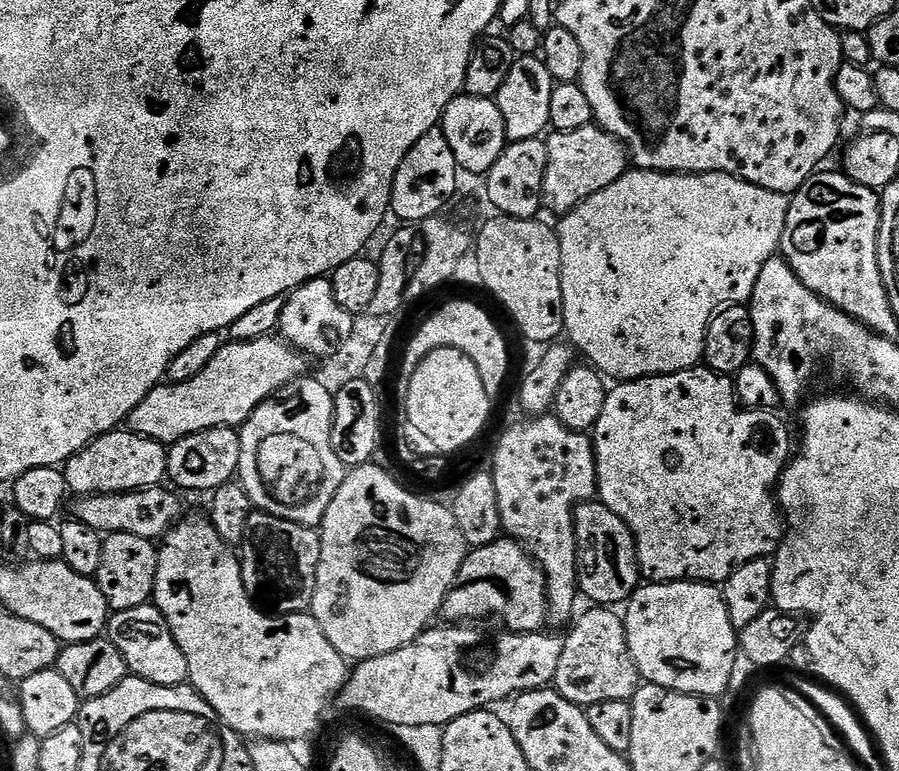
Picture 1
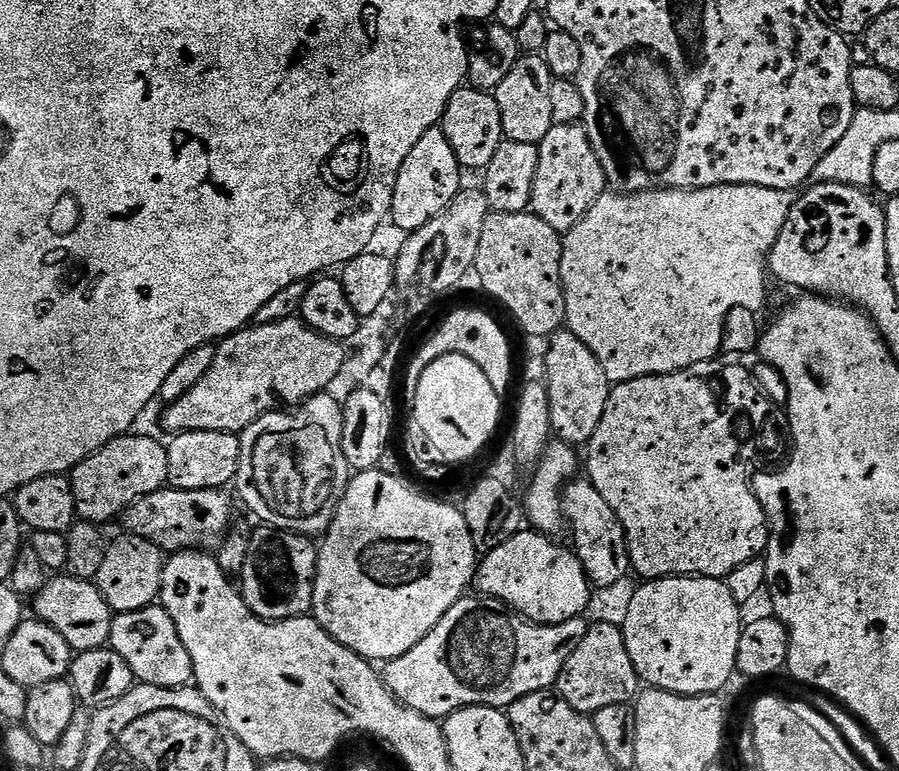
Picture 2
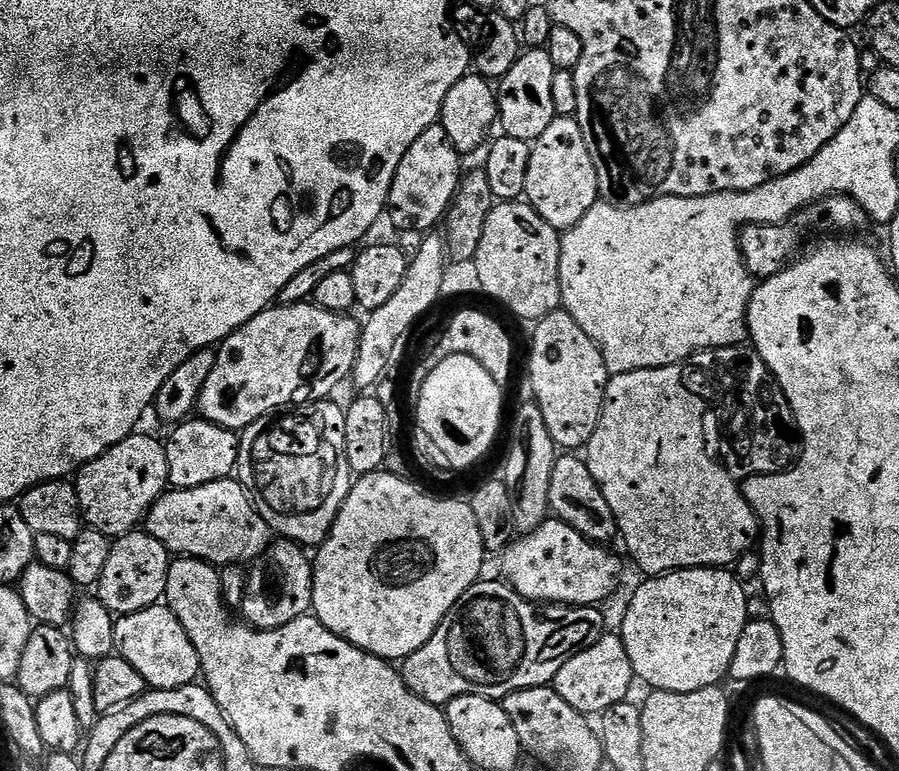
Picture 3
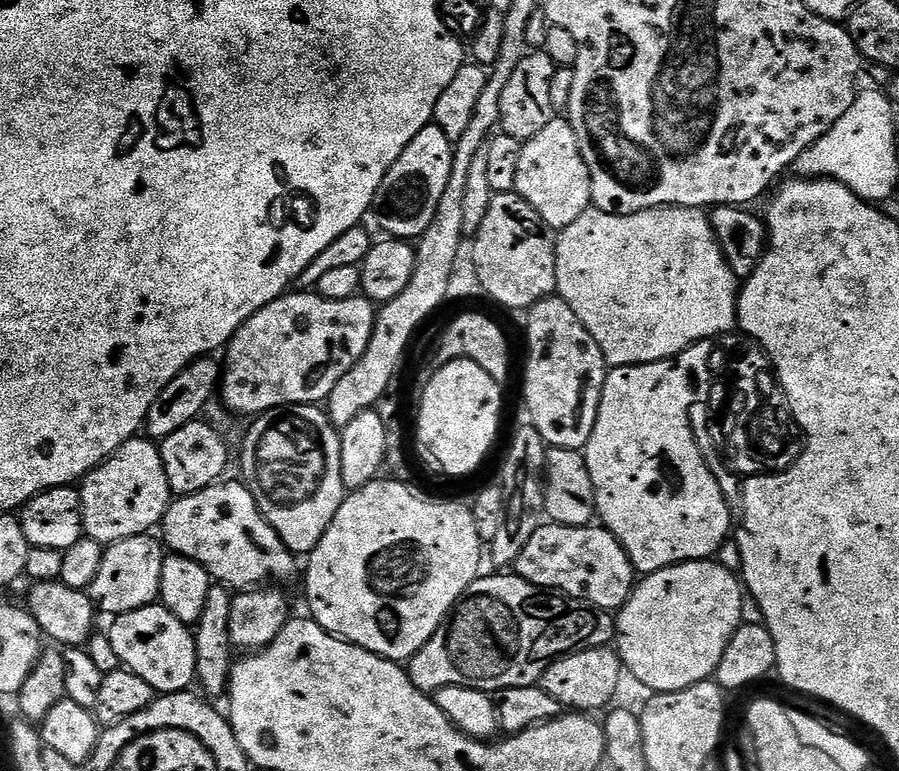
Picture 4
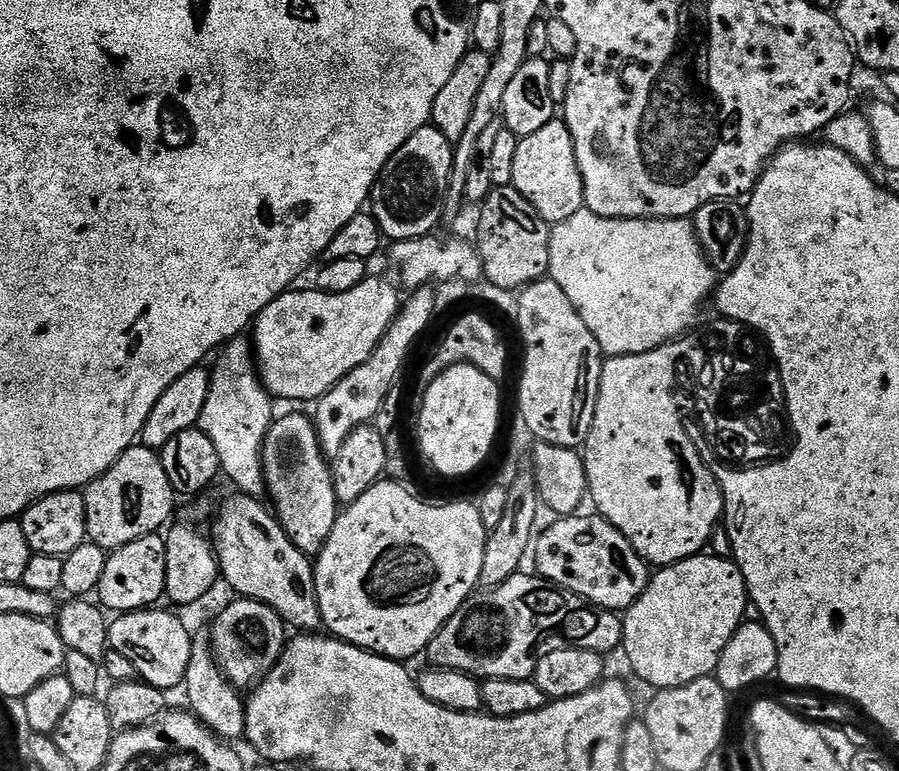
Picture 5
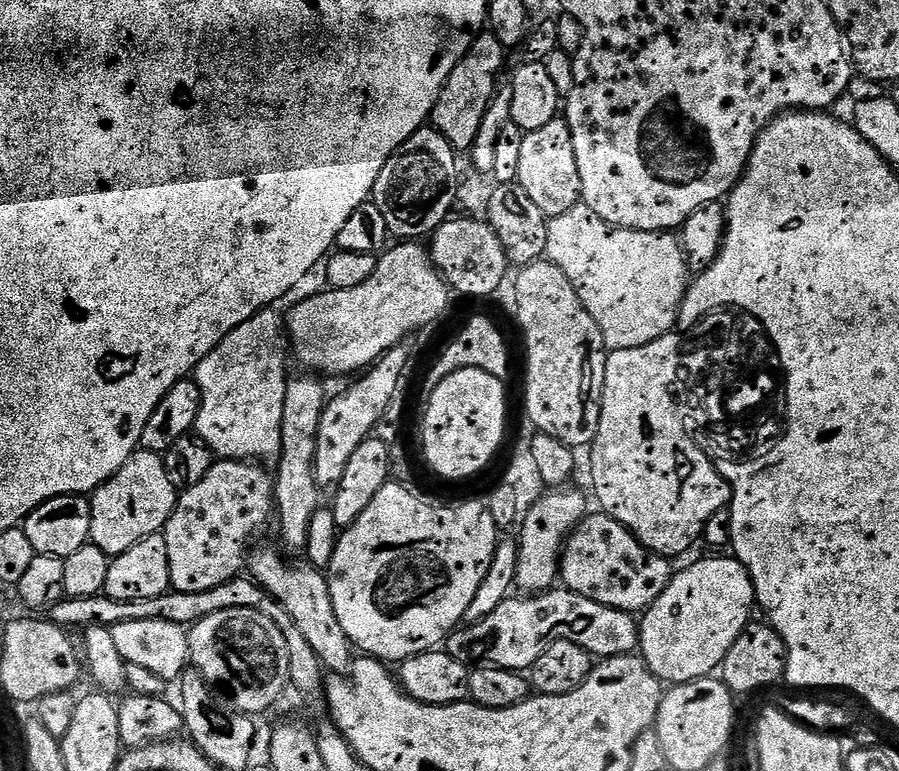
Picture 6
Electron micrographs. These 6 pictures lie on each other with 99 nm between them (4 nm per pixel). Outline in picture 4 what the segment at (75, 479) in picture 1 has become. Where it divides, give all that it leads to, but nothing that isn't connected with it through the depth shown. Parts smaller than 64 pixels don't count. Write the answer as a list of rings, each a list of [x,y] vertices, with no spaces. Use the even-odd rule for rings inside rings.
[[[140,439],[127,440],[114,455],[79,481],[84,535],[87,539],[107,546],[151,533],[152,527],[163,521],[174,493],[166,478],[166,466],[159,447],[151,439]]]

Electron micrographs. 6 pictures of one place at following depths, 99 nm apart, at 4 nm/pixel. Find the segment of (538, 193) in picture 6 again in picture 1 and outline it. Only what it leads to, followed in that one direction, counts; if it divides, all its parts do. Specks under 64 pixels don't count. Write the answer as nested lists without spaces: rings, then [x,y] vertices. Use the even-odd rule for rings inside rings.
[[[595,123],[582,126],[582,130],[552,132],[546,140],[546,178],[542,182],[543,207],[555,214],[563,214],[576,208],[590,194],[606,190],[610,182],[618,182],[629,171],[630,157],[620,141]]]

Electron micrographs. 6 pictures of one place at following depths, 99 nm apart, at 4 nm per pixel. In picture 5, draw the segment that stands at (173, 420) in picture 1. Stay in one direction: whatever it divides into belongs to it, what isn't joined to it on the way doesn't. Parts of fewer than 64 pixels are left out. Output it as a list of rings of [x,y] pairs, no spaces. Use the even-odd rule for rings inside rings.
[[[370,274],[354,290],[345,292],[296,292],[289,290],[270,306],[261,310],[254,321],[254,351],[260,380],[268,395],[280,400],[311,400],[316,402],[356,367],[362,366],[374,354],[380,339],[386,334],[402,305],[401,289],[395,283]]]

